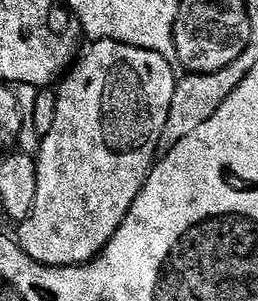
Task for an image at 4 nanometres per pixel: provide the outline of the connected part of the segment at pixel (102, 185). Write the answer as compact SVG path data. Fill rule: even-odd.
M103 40L93 41L91 45L92 47L88 51L86 51L87 49L83 51L79 61L63 75L56 90L58 113L54 124L50 127L50 132L42 135L39 151L35 155L36 171L38 172L38 196L34 200L34 212L18 226L20 247L34 260L42 263L43 266L85 265L100 254L106 243L116 235L122 220L128 215L134 200L140 195L141 188L146 184L148 173L151 172L154 163L157 161L162 132L166 128L166 120L170 116L170 104L174 100L174 92L176 91L178 74L172 71L174 69L173 63L166 61L158 52L134 48L121 42L105 42Z

